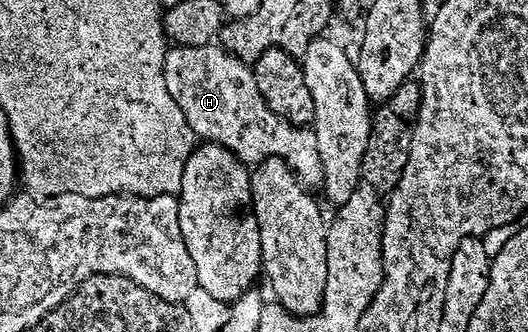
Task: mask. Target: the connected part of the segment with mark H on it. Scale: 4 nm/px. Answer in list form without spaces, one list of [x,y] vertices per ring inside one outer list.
[[[219,44],[206,46],[173,45],[164,51],[164,79],[166,92],[174,96],[174,104],[182,108],[182,116],[186,116],[186,124],[194,131],[197,139],[204,142],[216,142],[226,148],[239,162],[255,164],[267,158],[282,158],[296,177],[309,188],[319,187],[322,183],[322,162],[318,160],[318,140],[311,125],[296,126],[279,118],[266,104],[266,100],[258,92],[258,84],[254,84],[254,76],[249,63],[228,53]]]

